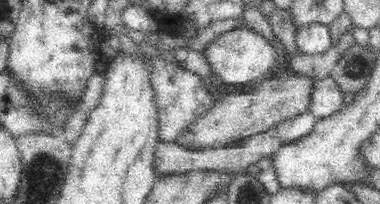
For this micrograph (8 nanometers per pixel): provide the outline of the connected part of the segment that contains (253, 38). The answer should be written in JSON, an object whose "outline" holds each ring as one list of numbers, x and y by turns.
{"outline":[[244,26,224,32,206,47,204,52,212,71,219,75,224,84,253,85,271,72,272,64,277,60,277,48,267,37]]}

